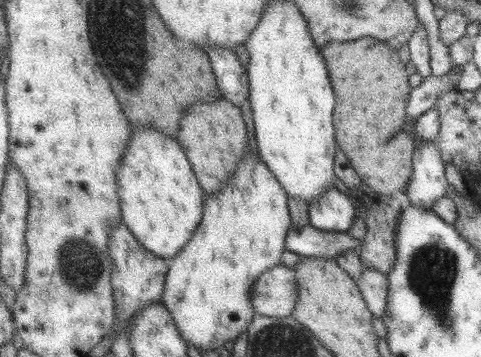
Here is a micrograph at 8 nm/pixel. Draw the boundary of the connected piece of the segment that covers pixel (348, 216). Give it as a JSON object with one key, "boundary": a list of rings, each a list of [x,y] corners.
{"boundary":[[[330,185],[323,194],[308,203],[309,224],[321,232],[346,233],[358,215],[355,206],[355,201],[350,196],[344,196],[334,185]]]}

